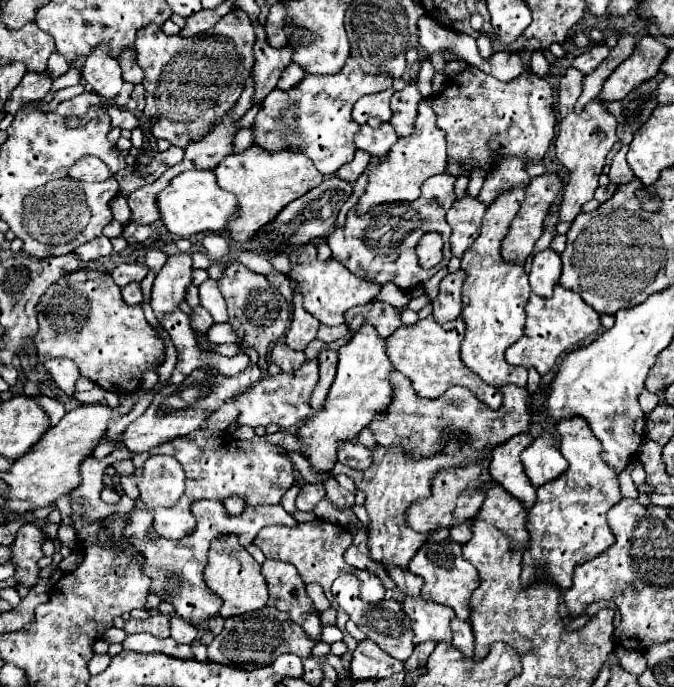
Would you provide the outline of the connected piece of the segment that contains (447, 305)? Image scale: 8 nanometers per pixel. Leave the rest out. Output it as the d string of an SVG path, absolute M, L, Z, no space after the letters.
M458 270L454 274L446 274L440 282L440 292L436 300L432 302L432 316L438 324L456 320L462 312L462 284L464 284L464 272Z

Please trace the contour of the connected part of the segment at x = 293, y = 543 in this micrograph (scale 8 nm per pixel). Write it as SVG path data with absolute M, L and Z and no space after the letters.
M314 520L314 522L306 522L306 524L298 524L298 526L268 526L266 532L264 532L264 528L258 532L258 536L254 538L254 544L264 552L266 558L282 560L282 562L288 562L288 564L296 566L296 568L298 568L298 574L302 576L304 582L318 582L318 584L324 588L328 600L332 602L332 608L338 610L338 624L336 624L336 626L338 626L342 632L346 632L348 614L342 612L342 610L336 606L336 602L334 602L334 598L332 598L332 592L330 592L330 586L332 586L332 582L338 578L338 574L340 574L340 572L352 572L352 574L356 574L358 578L362 578L364 584L372 584L372 586L374 586L374 584L382 584L374 574L364 572L364 570L358 570L358 568L352 568L352 566L348 566L348 564L344 562L342 554L344 554L344 552L348 550L348 546L352 544L352 536L350 536L350 532L346 532L344 528L334 526L334 524L326 522L326 520Z

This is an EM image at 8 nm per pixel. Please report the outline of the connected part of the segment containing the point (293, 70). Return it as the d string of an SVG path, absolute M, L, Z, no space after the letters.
M290 64L290 66L286 66L286 70L282 70L282 78L278 80L276 86L278 86L280 90L288 90L288 88L296 86L304 76L306 76L306 72L304 72L300 66Z

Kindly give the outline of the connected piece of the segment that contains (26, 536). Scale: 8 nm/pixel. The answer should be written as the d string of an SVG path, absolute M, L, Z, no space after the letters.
M26 524L18 530L18 536L12 544L12 562L18 564L14 576L20 580L20 584L34 586L38 582L38 560L44 556L42 544L46 538L46 532L36 524Z

